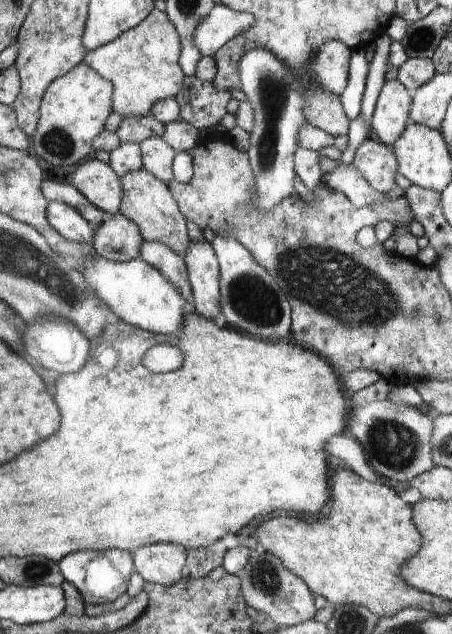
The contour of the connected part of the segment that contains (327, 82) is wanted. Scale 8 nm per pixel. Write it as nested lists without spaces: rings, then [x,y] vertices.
[[[330,41],[325,43],[316,59],[307,67],[313,72],[309,72],[309,77],[316,80],[326,91],[340,95],[347,85],[349,85],[350,76],[350,58],[353,49],[349,48],[341,41]]]

